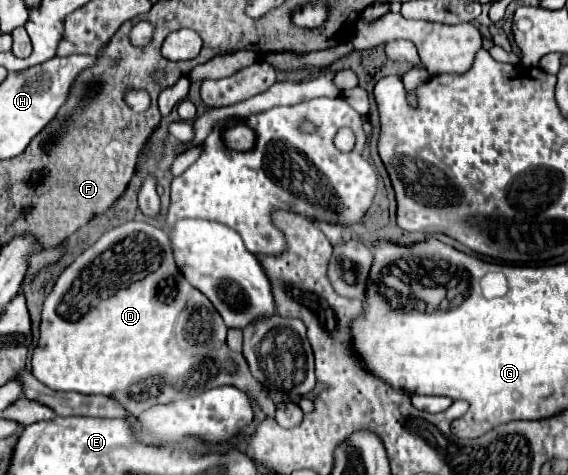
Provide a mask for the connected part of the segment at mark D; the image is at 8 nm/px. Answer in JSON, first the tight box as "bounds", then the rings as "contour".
{"bounds":[31,221,273,415],"contour":[[[127,221],[103,233],[59,275],[43,305],[41,339],[33,351],[31,373],[55,391],[109,395],[133,415],[219,385],[239,387],[257,399],[265,415],[273,415],[273,401],[267,397],[263,385],[251,377],[243,355],[227,347],[225,335],[227,327],[213,303],[181,275],[173,259],[169,235],[145,221]]]}

